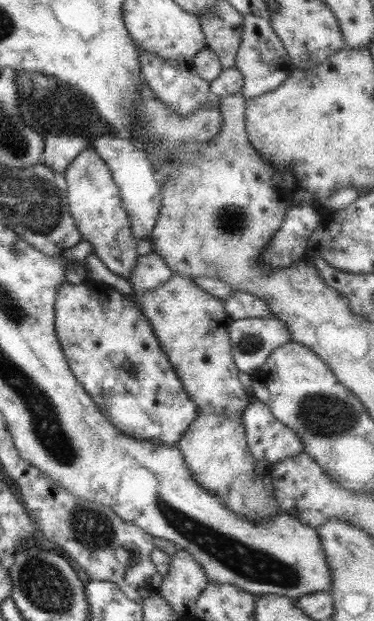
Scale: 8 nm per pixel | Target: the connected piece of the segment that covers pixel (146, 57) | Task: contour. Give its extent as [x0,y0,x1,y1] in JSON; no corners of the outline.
[138,49,212,116]

